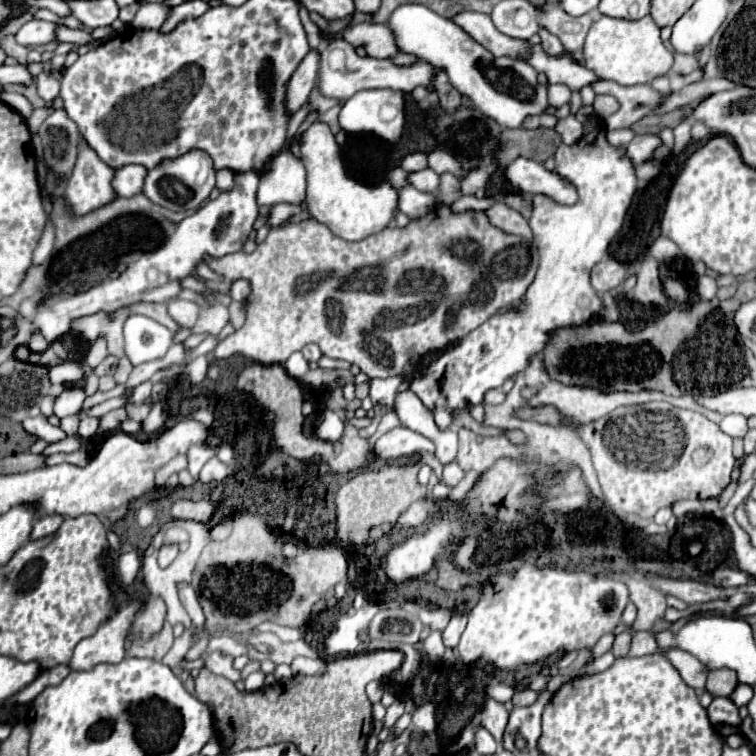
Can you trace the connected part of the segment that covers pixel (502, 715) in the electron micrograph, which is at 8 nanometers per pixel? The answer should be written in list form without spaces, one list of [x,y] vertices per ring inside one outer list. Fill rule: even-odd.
[[[486,697],[480,717],[482,717],[482,725],[494,735],[498,745],[502,745],[502,735],[504,735],[506,723],[508,723],[508,711],[504,709],[504,705],[494,701],[492,697]]]

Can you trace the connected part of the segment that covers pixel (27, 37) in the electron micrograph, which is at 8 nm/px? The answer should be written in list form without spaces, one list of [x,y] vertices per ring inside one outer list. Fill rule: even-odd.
[[[32,19],[24,27],[20,27],[20,31],[16,33],[16,41],[24,47],[38,47],[38,45],[52,43],[52,41],[56,41],[54,39],[54,27],[56,25],[50,21]]]

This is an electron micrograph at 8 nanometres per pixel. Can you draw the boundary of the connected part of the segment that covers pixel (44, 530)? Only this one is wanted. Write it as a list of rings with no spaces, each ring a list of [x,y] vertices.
[[[54,513],[54,515],[44,515],[44,517],[38,517],[36,523],[34,523],[34,529],[32,529],[32,539],[42,539],[46,535],[52,535],[58,531],[58,527],[62,525],[64,517]]]

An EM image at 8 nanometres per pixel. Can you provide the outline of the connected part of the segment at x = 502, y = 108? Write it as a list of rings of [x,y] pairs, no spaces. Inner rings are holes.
[[[400,5],[394,9],[390,19],[386,21],[386,27],[392,31],[398,53],[414,55],[418,63],[428,63],[438,71],[444,71],[448,75],[448,83],[460,93],[470,97],[476,107],[490,119],[498,121],[502,127],[516,129],[522,125],[522,121],[528,115],[540,115],[548,107],[548,89],[536,81],[536,71],[532,65],[512,59],[512,57],[494,57],[486,47],[482,47],[478,41],[474,41],[462,27],[448,21],[446,17],[430,11],[426,5]]]

